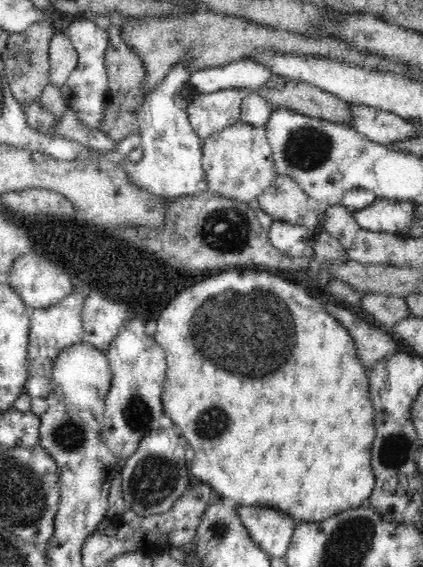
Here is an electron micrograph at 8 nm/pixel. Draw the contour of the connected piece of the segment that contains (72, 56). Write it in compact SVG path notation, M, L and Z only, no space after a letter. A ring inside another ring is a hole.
M55 30L49 43L49 83L62 88L78 65L78 54L67 34Z

